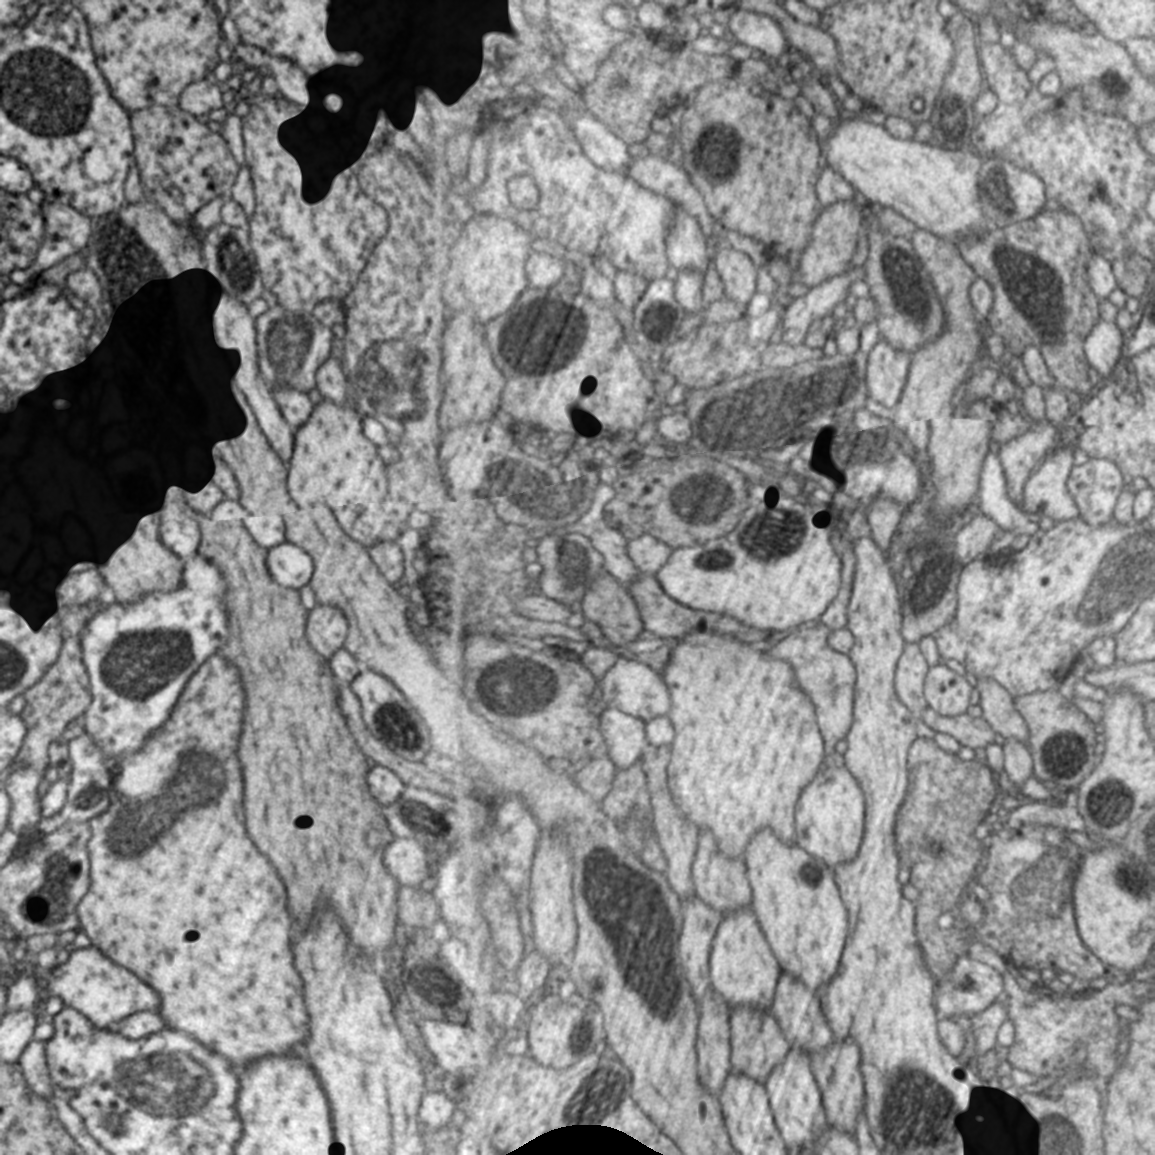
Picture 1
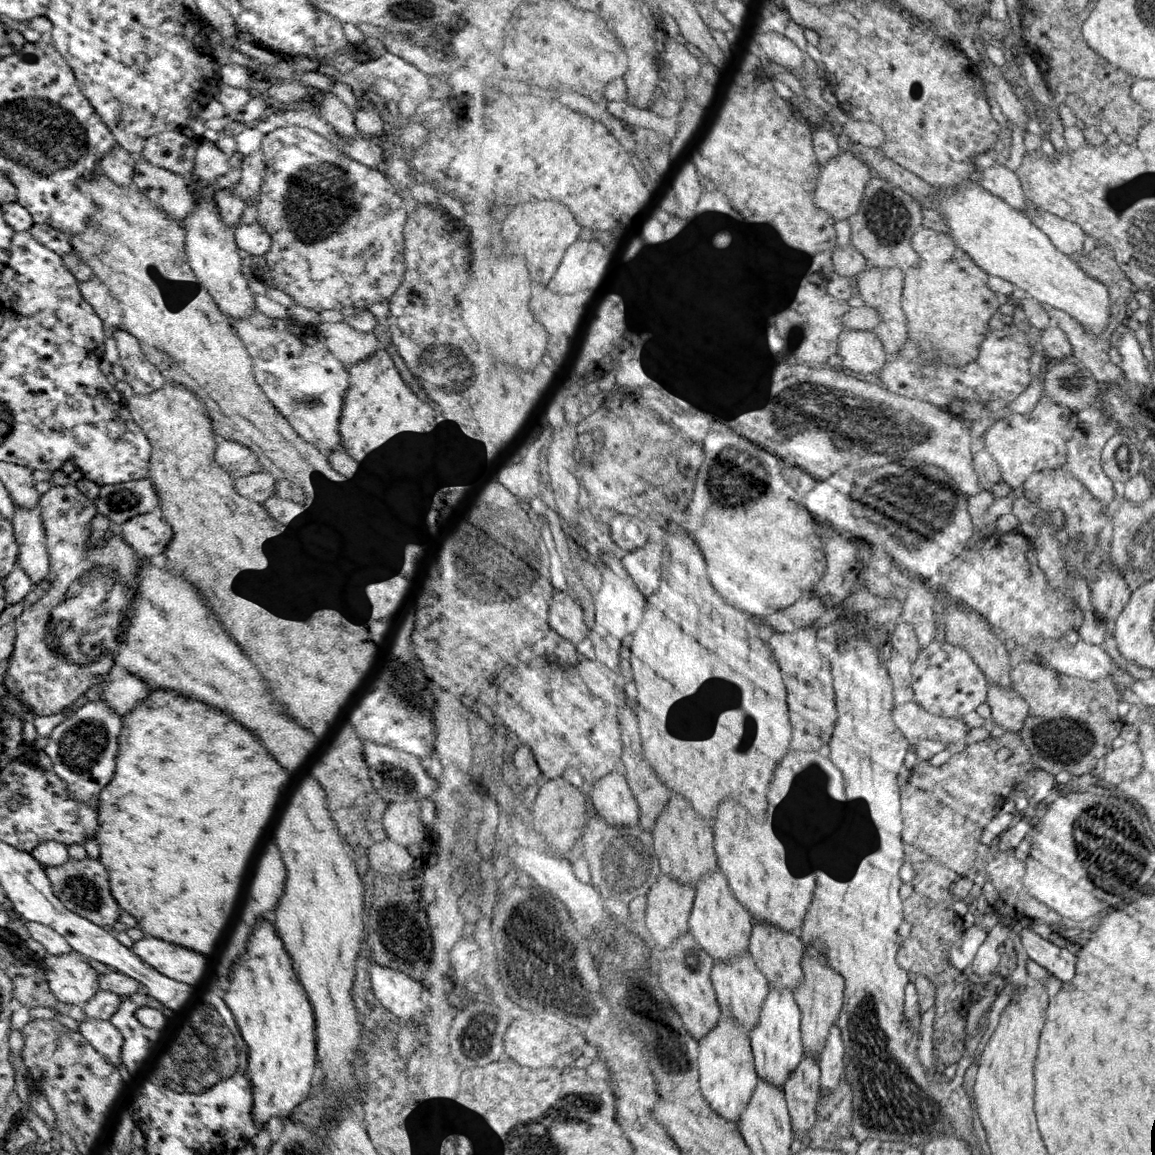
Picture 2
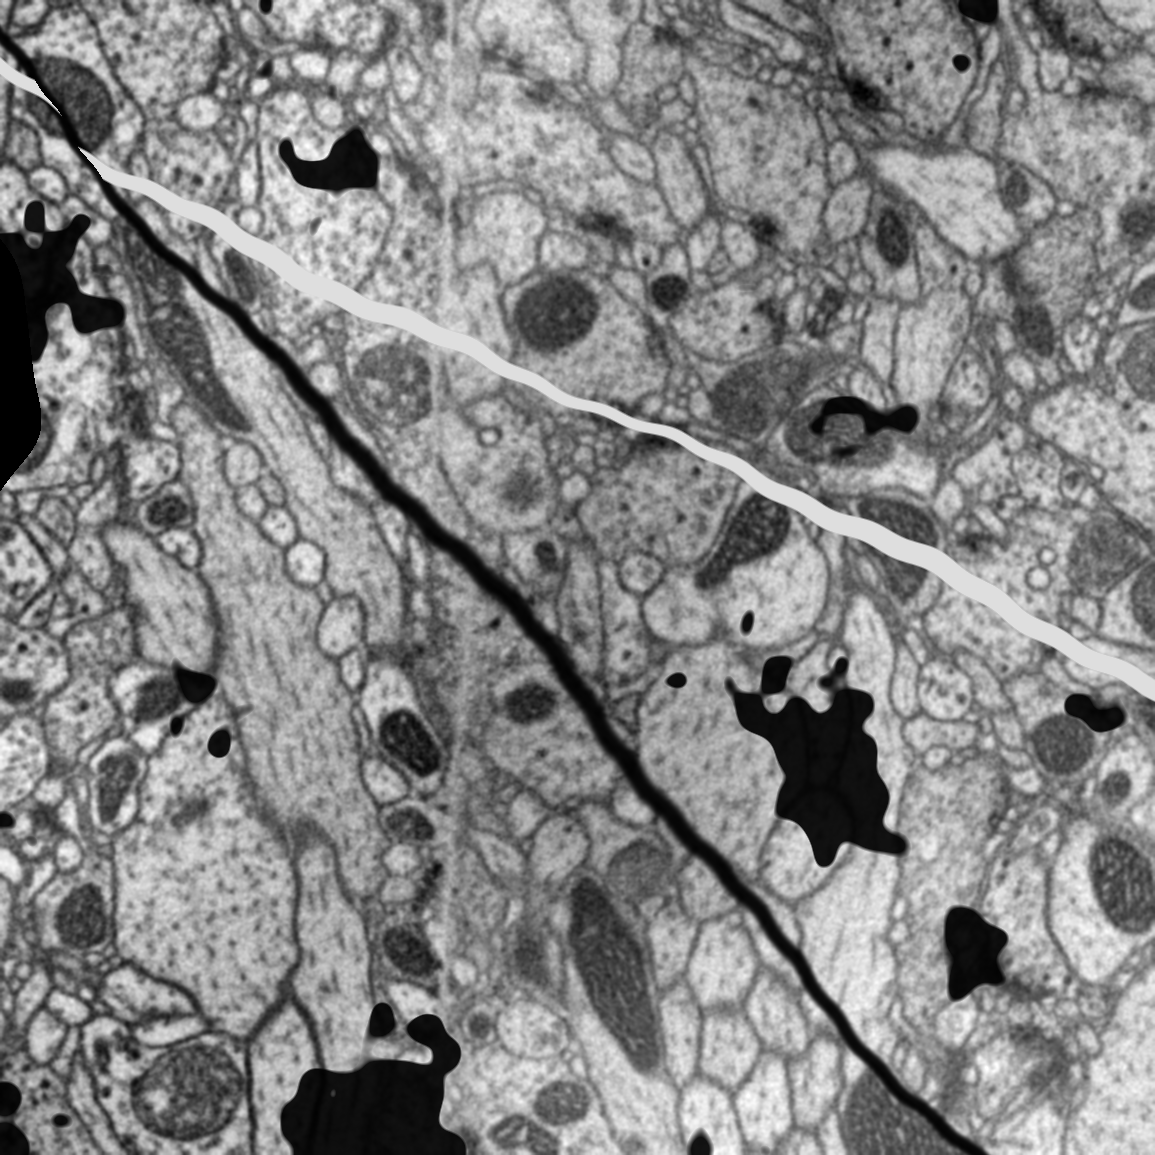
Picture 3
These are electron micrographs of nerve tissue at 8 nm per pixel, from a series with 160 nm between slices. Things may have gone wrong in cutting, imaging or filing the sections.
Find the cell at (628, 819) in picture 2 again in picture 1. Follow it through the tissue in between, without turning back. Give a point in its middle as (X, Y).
(626, 733)

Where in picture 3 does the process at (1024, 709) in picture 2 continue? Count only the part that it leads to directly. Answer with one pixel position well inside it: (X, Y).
(1009, 727)

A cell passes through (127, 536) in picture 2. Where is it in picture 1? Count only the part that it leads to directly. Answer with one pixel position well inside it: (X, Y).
(177, 530)

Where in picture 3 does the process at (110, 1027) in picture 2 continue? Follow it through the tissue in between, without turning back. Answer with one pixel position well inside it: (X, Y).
(80, 1094)

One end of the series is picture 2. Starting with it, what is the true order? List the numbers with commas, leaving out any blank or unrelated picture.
2, 3, 1

